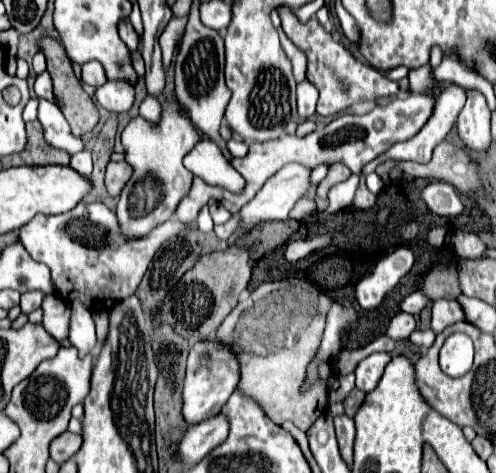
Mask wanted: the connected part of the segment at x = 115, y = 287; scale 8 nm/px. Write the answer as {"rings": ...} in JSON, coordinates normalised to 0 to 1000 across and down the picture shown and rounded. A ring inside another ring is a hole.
{"rings":[[[163,427],[155,440],[131,452],[75,452],[38,486],[38,507],[71,554],[99,562],[123,630],[163,630],[167,643],[188,660],[224,655],[240,634],[264,626],[276,613],[300,554],[308,550],[308,537],[337,507],[345,507],[345,499],[365,499],[377,490],[377,482],[397,482],[397,474],[369,474],[357,461],[345,461],[288,503],[252,507],[240,490],[232,448],[224,448],[208,427]]]}

